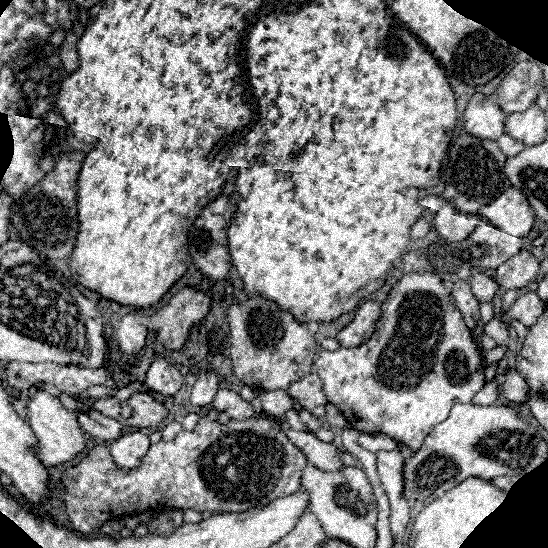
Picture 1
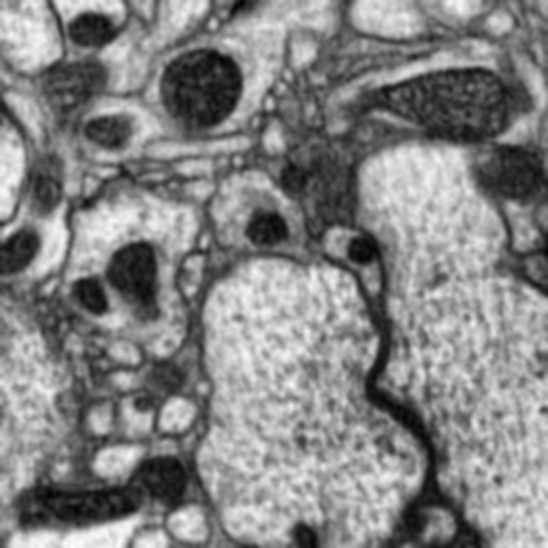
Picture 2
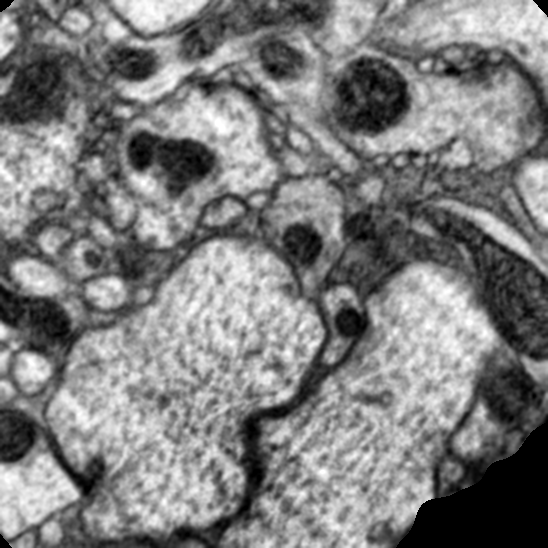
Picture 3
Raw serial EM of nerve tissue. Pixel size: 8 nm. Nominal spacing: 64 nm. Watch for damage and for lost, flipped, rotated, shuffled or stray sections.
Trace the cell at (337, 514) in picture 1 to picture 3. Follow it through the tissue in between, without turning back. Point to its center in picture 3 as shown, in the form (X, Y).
(291, 68)

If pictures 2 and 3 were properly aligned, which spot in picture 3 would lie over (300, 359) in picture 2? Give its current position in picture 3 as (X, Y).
(226, 349)

